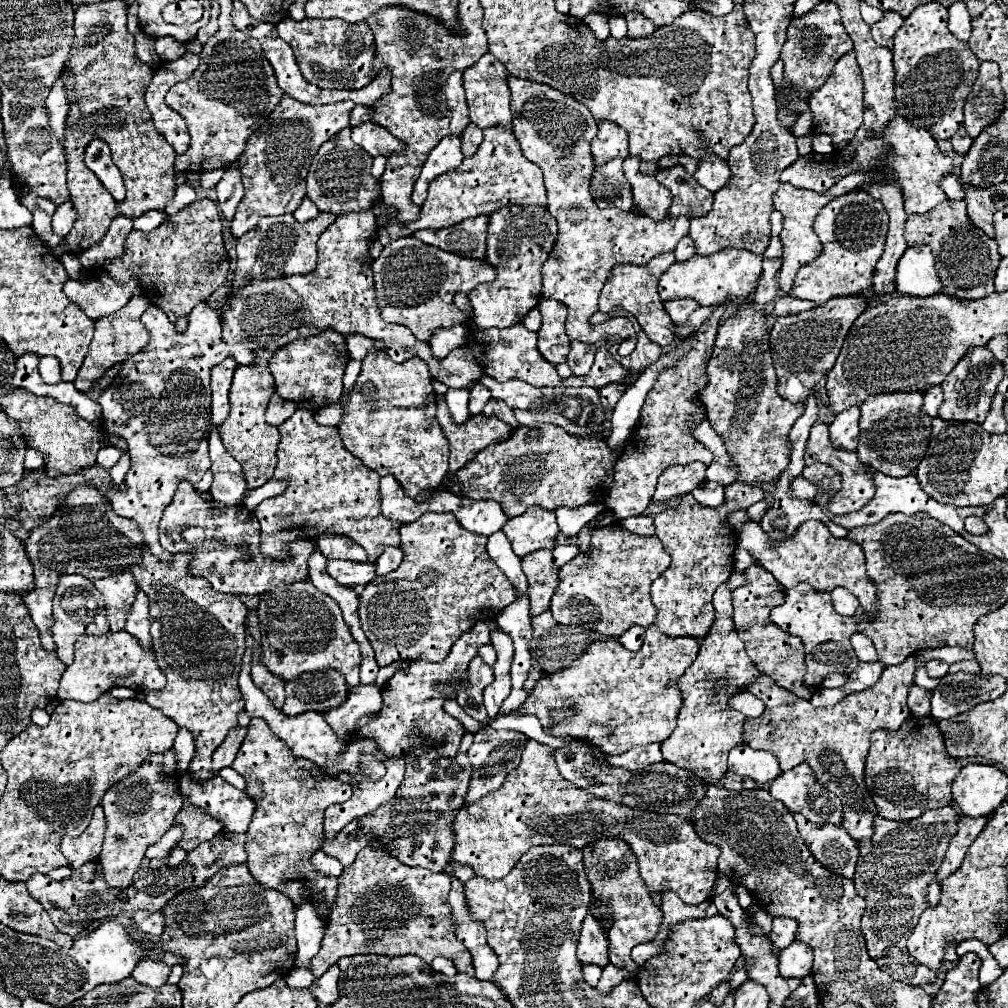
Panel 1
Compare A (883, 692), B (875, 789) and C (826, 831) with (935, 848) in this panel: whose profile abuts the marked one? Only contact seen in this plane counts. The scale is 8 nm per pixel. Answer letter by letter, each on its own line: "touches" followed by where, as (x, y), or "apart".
A: touches (872, 832)
B: touches (928, 810)
C: touches (858, 851)

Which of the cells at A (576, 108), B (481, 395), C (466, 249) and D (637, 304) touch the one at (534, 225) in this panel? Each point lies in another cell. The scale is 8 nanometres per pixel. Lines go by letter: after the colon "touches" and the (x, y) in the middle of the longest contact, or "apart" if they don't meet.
A: touches (552, 248)
B: apart
C: touches (486, 237)
D: apart

